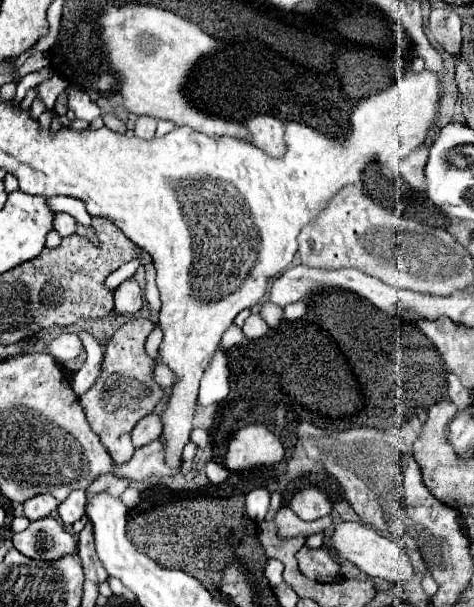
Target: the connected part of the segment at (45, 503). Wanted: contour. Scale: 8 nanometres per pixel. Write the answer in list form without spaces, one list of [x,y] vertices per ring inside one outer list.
[[[35,495],[31,497],[29,501],[23,503],[23,515],[29,519],[29,521],[35,521],[35,519],[43,519],[47,515],[51,515],[55,509],[57,509],[57,501],[51,497],[51,495]]]

